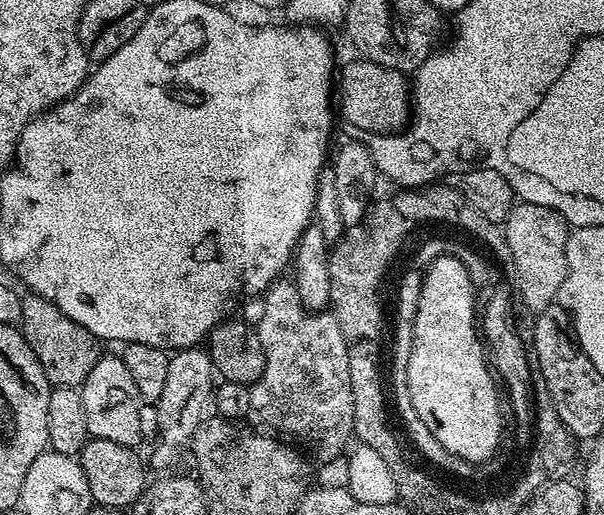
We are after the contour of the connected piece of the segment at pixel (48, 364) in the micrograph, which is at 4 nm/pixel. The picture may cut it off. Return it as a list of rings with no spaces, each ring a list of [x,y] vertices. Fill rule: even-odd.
[[[25,293],[21,295],[21,322],[19,330],[31,345],[43,373],[53,387],[75,387],[87,381],[87,373],[95,369],[95,361],[103,354],[102,344],[79,321],[71,321],[67,313],[59,309],[47,297]]]

